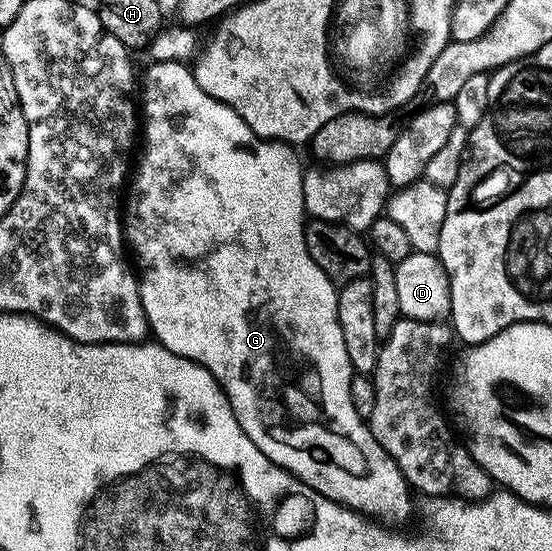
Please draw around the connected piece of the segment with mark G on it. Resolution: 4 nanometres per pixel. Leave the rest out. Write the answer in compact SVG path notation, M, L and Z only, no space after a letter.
M162 60L148 66L150 68L146 70L145 77L142 80L140 77L139 80L139 108L143 113L145 149L141 152L141 161L138 164L136 161L135 171L123 200L123 240L135 261L137 289L141 295L141 305L152 339L171 350L171 354L179 354L196 364L202 364L216 378L231 406L233 419L239 422L243 434L247 434L249 438L249 443L254 444L257 451L264 453L268 460L274 460L280 468L286 468L296 480L302 480L308 488L323 494L331 502L341 504L352 512L360 512L373 522L380 521L385 526L403 523L413 512L413 500L409 497L411 485L399 470L399 466L387 454L387 450L383 450L383 446L375 442L373 431L352 405L349 387L355 371L347 356L343 330L340 329L339 316L336 314L339 288L327 278L327 274L323 274L323 270L319 270L315 258L311 258L307 250L307 213L301 181L303 167L301 168L296 154L293 153L296 151L287 143L258 137L242 117L231 110L231 106L211 98L211 94L207 94L203 86L195 82L193 75L187 74L186 65L182 61Z

